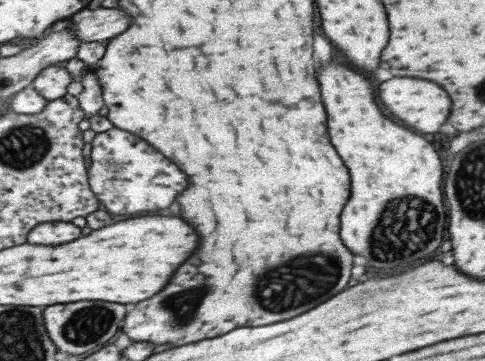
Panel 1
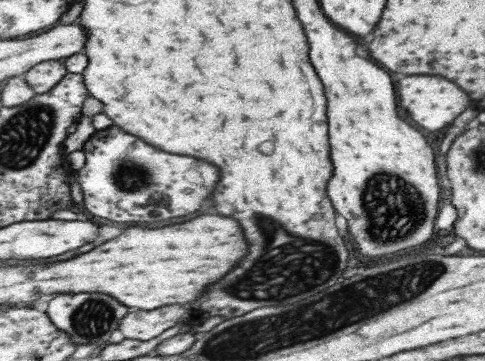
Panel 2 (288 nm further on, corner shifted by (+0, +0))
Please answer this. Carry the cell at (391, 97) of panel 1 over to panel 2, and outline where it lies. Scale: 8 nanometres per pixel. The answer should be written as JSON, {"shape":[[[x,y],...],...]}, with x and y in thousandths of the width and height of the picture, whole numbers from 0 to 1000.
{"shape":[[[835,211],[819,227],[814,255],[819,255],[827,310],[835,310],[843,332],[852,332],[856,343],[872,349],[885,366],[897,366],[922,349],[967,288],[967,271],[959,266],[959,255],[951,255],[934,227],[913,222],[909,211]]]}

